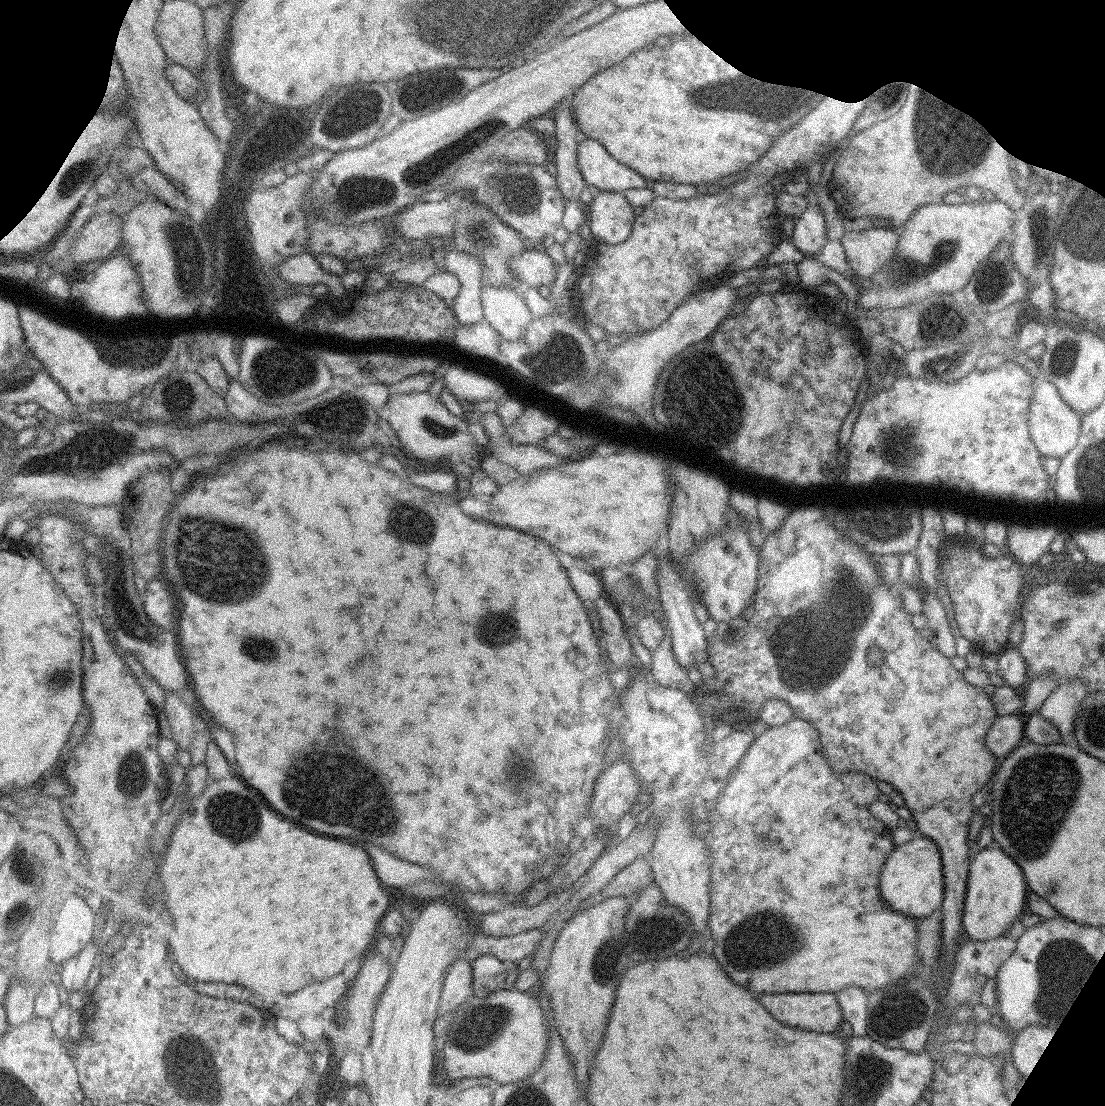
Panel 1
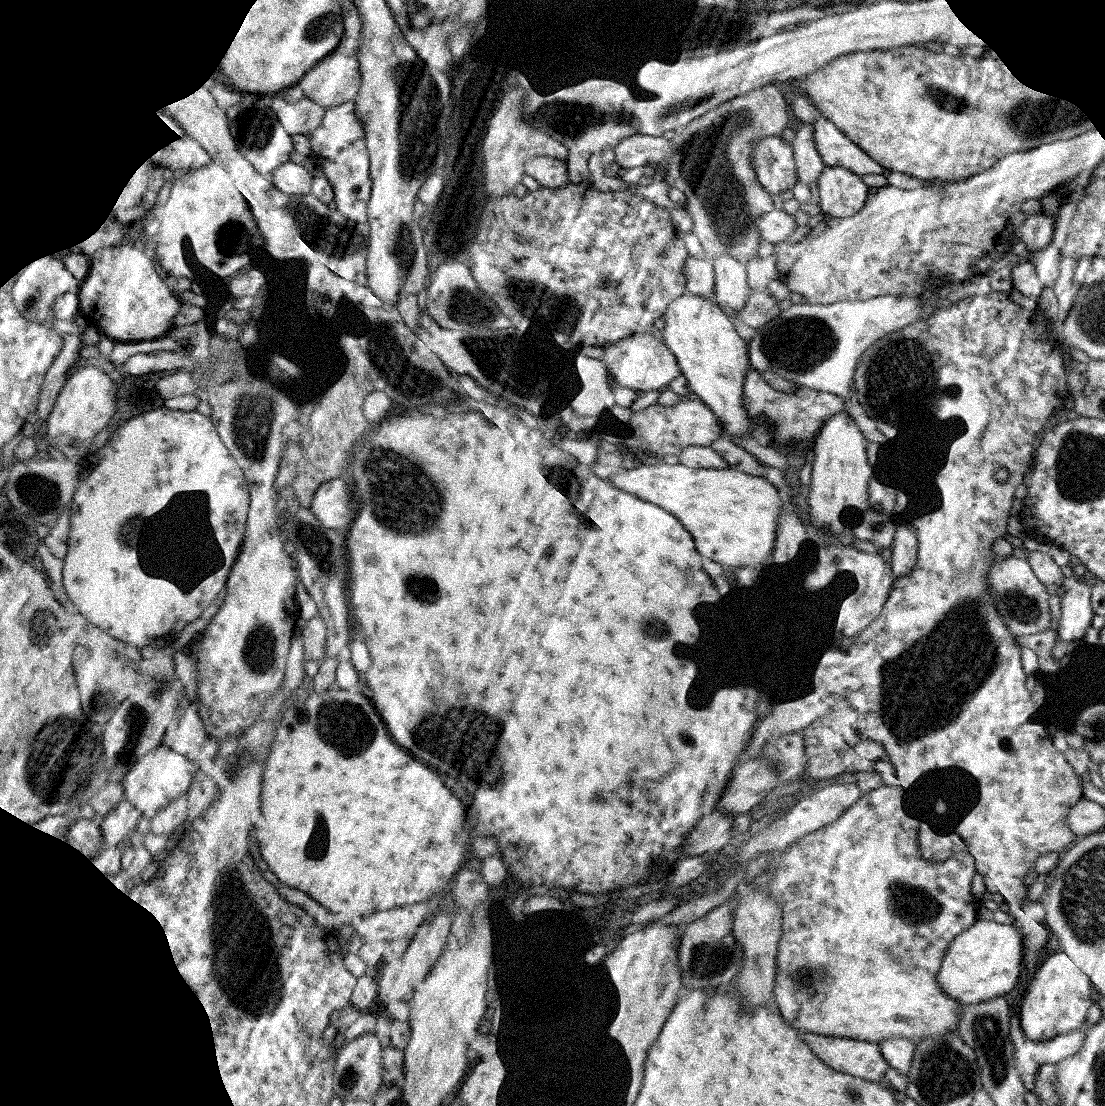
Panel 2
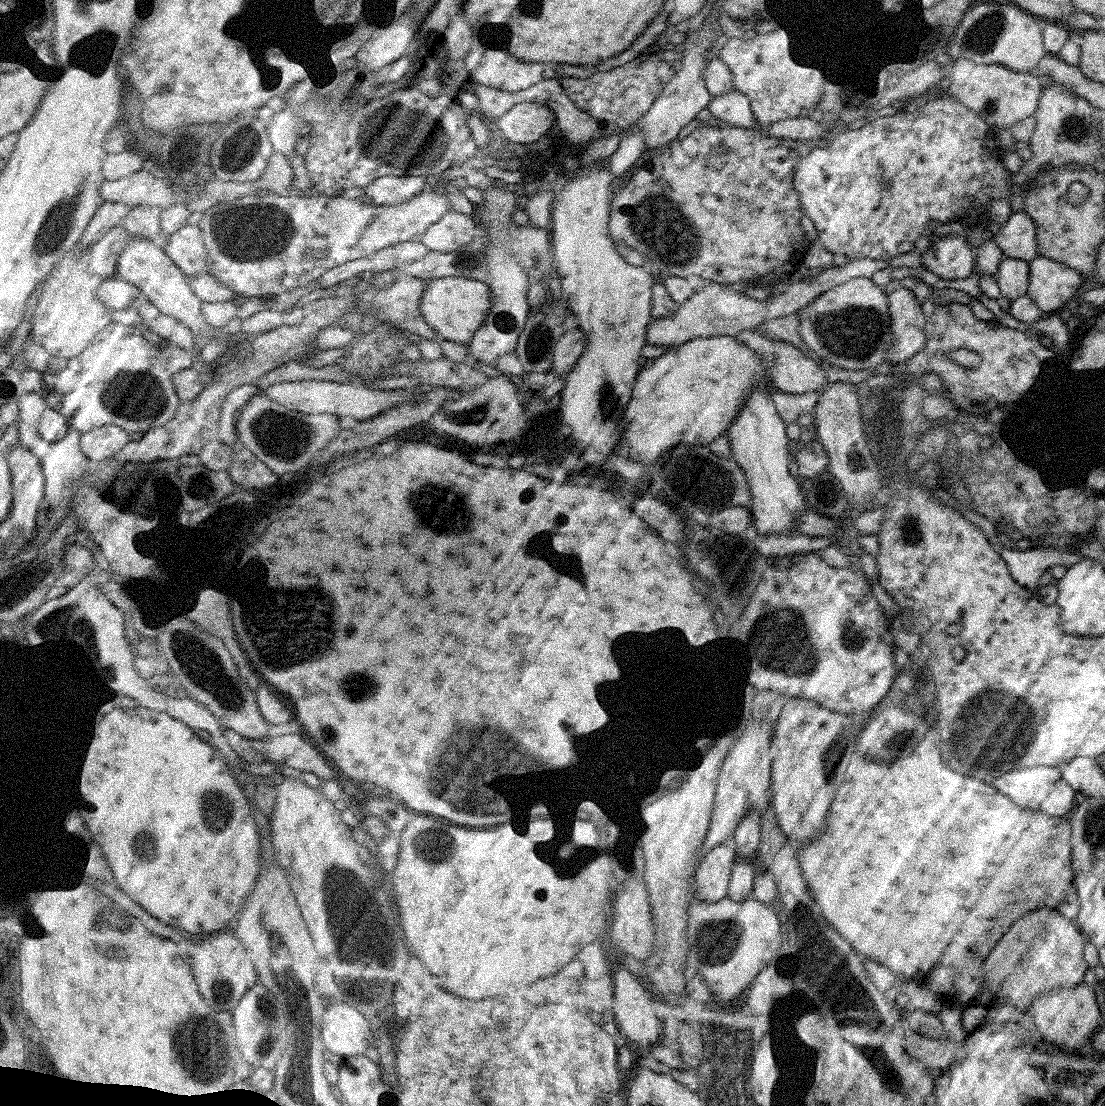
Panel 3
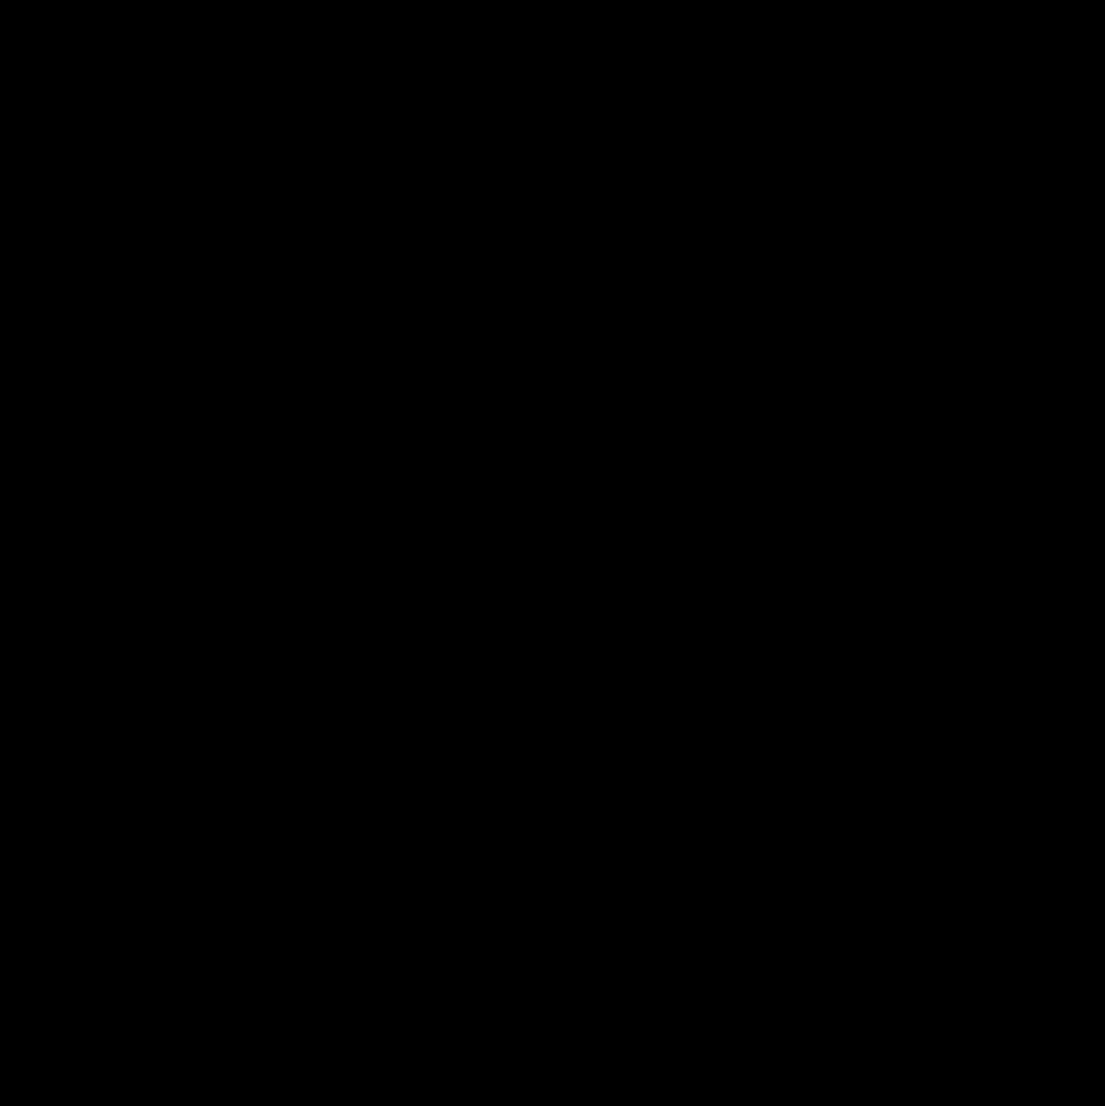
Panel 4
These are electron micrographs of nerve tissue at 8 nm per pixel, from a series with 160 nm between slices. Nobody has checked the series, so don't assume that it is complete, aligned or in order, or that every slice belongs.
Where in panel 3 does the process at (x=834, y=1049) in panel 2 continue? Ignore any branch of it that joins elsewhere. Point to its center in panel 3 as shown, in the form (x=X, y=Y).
(x=1040, y=787)

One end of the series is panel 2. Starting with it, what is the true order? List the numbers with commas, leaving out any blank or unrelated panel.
2, 1, 3

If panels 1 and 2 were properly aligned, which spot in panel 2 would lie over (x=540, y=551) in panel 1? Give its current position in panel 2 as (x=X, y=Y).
(x=677, y=533)

